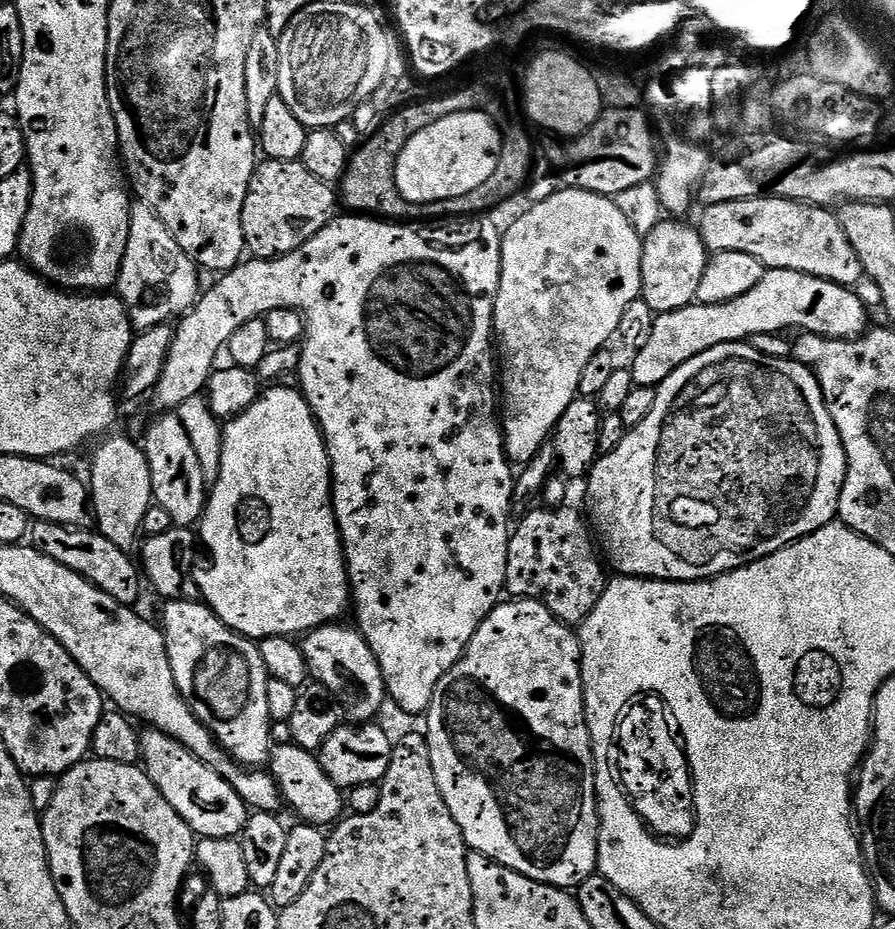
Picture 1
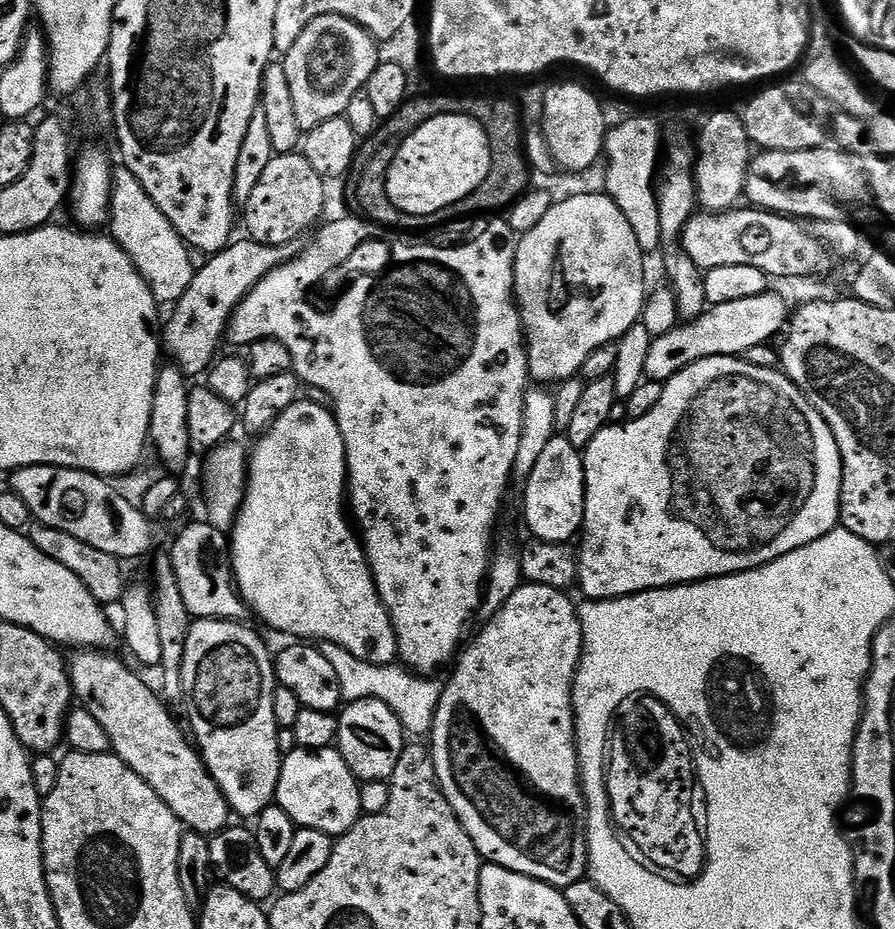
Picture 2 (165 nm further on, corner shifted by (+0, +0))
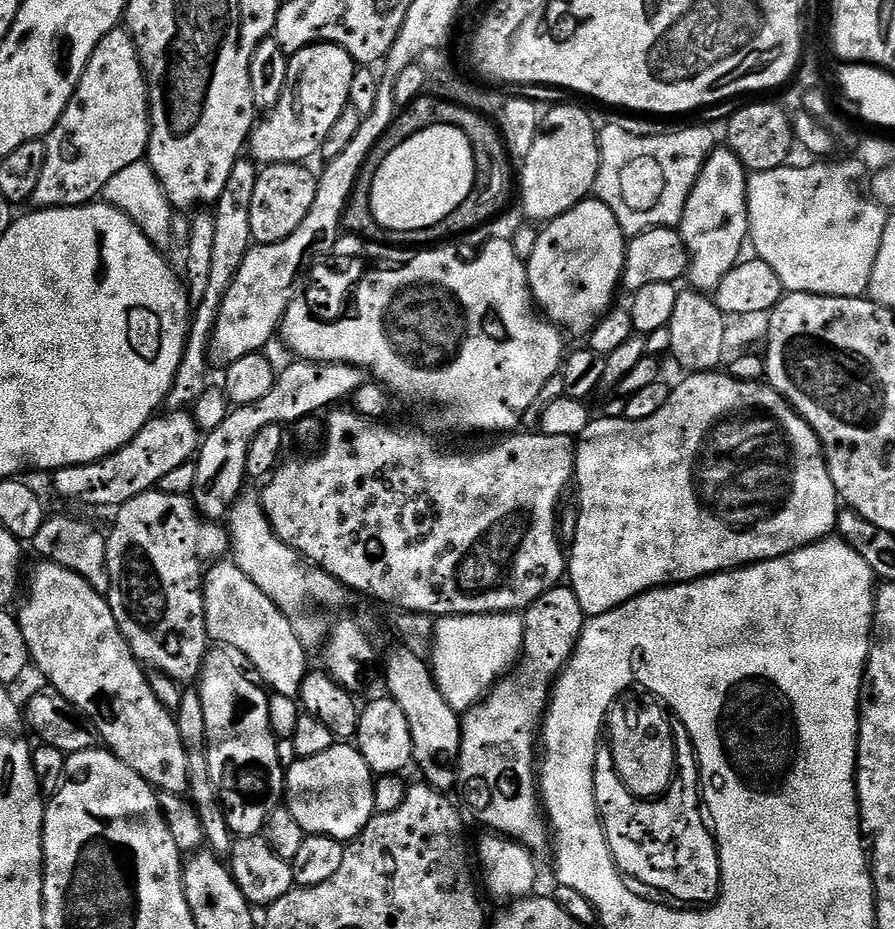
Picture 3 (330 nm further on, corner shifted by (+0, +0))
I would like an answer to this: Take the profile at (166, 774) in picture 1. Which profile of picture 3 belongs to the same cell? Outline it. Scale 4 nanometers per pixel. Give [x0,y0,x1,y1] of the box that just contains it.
[18,562,188,794]

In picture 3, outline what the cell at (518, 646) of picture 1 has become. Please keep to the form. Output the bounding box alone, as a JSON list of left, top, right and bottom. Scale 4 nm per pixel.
[455,586,586,854]

